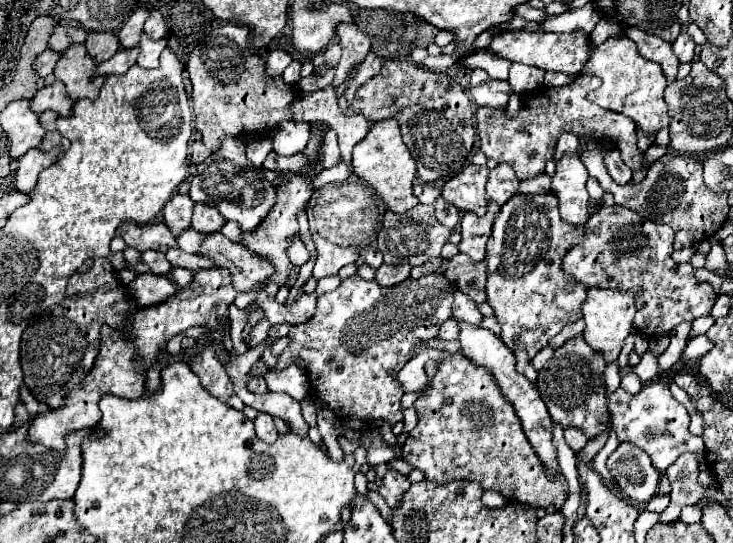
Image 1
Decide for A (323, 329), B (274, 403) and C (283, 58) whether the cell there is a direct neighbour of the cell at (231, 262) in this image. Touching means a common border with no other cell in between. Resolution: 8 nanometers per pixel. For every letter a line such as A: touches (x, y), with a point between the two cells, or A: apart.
A: apart
B: apart
C: apart

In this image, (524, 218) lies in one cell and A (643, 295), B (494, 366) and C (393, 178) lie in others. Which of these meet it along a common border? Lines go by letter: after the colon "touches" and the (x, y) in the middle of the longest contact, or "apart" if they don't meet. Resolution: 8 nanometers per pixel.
A: touches (562, 261)
B: touches (505, 344)
C: apart

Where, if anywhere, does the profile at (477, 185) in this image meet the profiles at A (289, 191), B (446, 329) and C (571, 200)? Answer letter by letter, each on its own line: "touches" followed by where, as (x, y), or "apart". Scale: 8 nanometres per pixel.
A: apart
B: apart
C: apart

